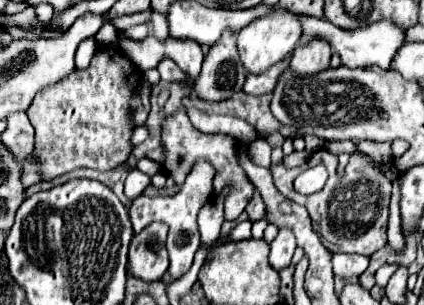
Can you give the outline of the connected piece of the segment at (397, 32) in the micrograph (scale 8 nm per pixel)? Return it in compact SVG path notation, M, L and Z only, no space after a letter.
M297 16L297 18L301 20L301 26L303 26L299 44L309 44L309 40L315 40L315 38L327 40L329 46L333 48L333 52L337 52L341 56L341 62L349 68L359 68L359 66L363 68L369 64L377 64L387 70L391 64L391 58L403 46L403 28L395 26L389 20L381 20L381 22L375 22L369 26L359 26L355 30L341 30L335 24L329 24L329 20L325 20L325 18L321 18L321 20L317 20L313 16Z

